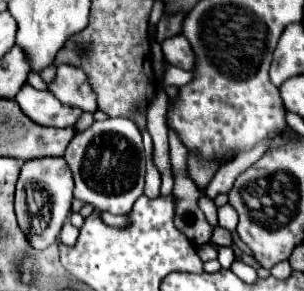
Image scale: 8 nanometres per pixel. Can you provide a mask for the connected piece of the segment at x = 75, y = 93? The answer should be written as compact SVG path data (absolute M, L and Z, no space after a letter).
M58 66L54 80L48 84L48 90L58 96L60 102L76 106L80 110L96 112L96 96L88 84L88 78L82 70L74 66Z

